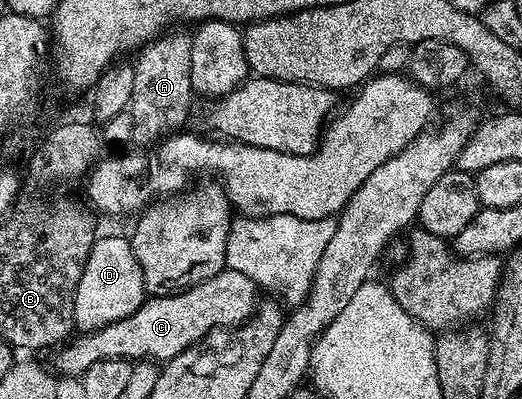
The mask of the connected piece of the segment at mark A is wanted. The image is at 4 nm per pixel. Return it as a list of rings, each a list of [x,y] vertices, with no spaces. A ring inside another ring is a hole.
[[[173,29],[171,32],[165,32],[161,34],[159,38],[153,38],[152,41],[147,42],[147,44],[140,47],[138,51],[138,57],[140,57],[140,59],[135,59],[134,62],[134,88],[132,89],[132,101],[130,103],[130,117],[132,119],[133,127],[135,127],[137,131],[148,130],[149,136],[152,138],[157,137],[156,139],[159,139],[161,136],[167,136],[173,132],[179,131],[181,127],[183,127],[180,125],[182,125],[183,122],[187,120],[188,108],[192,104],[192,98],[194,99],[192,77],[190,76],[190,48],[192,47],[192,34],[188,32],[186,32],[186,34],[183,34],[183,32],[180,30],[183,29]]]

